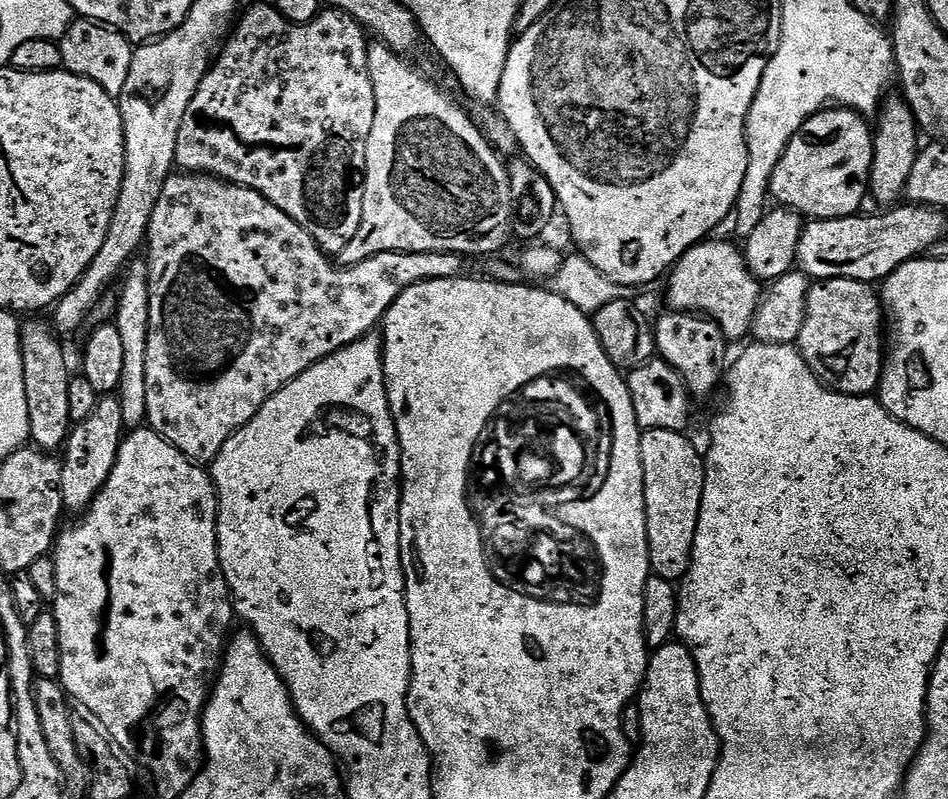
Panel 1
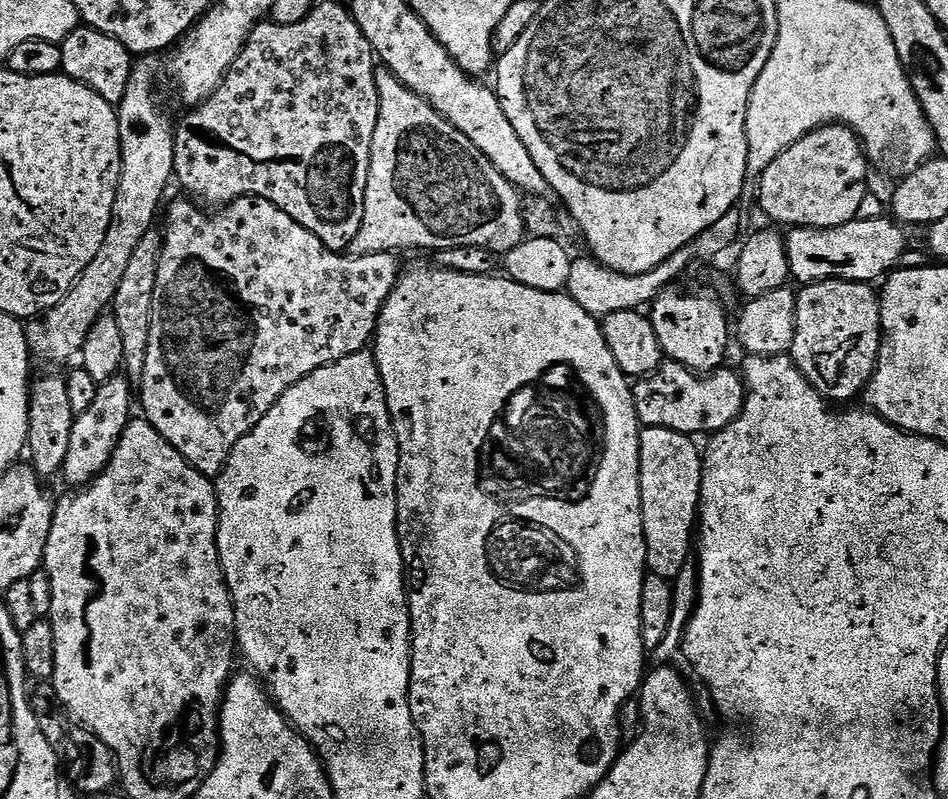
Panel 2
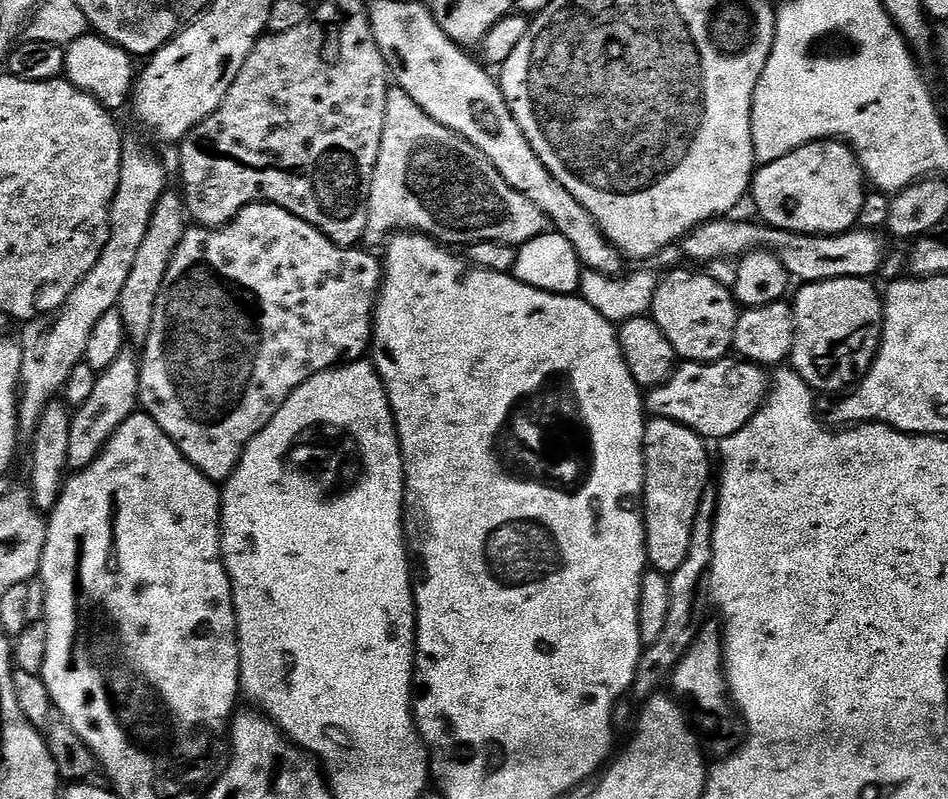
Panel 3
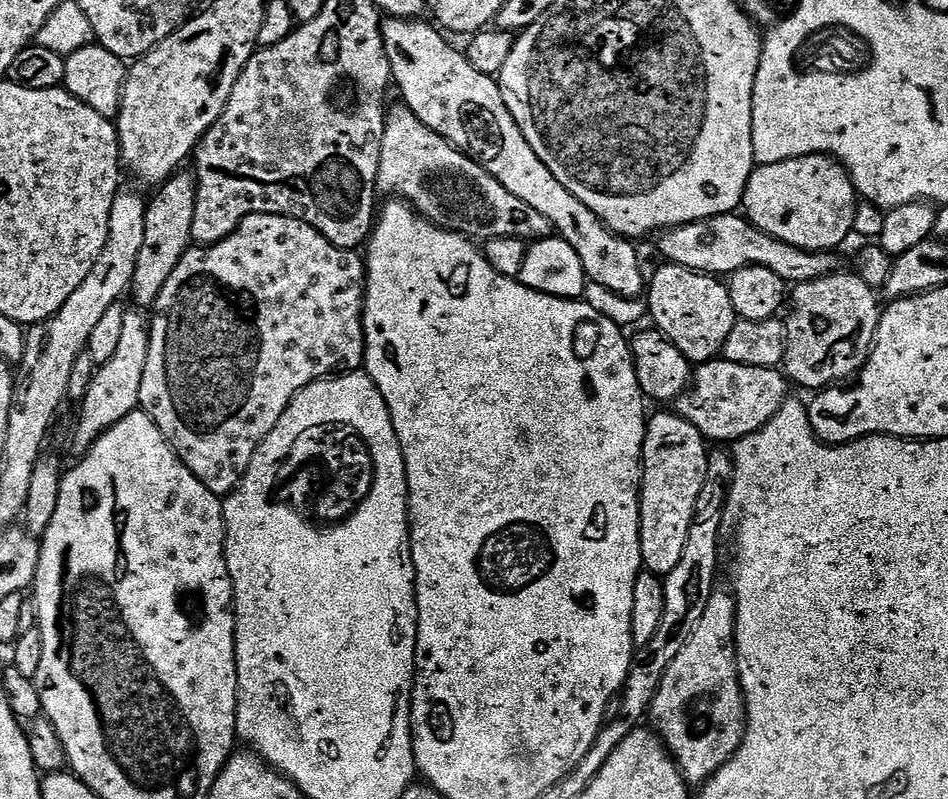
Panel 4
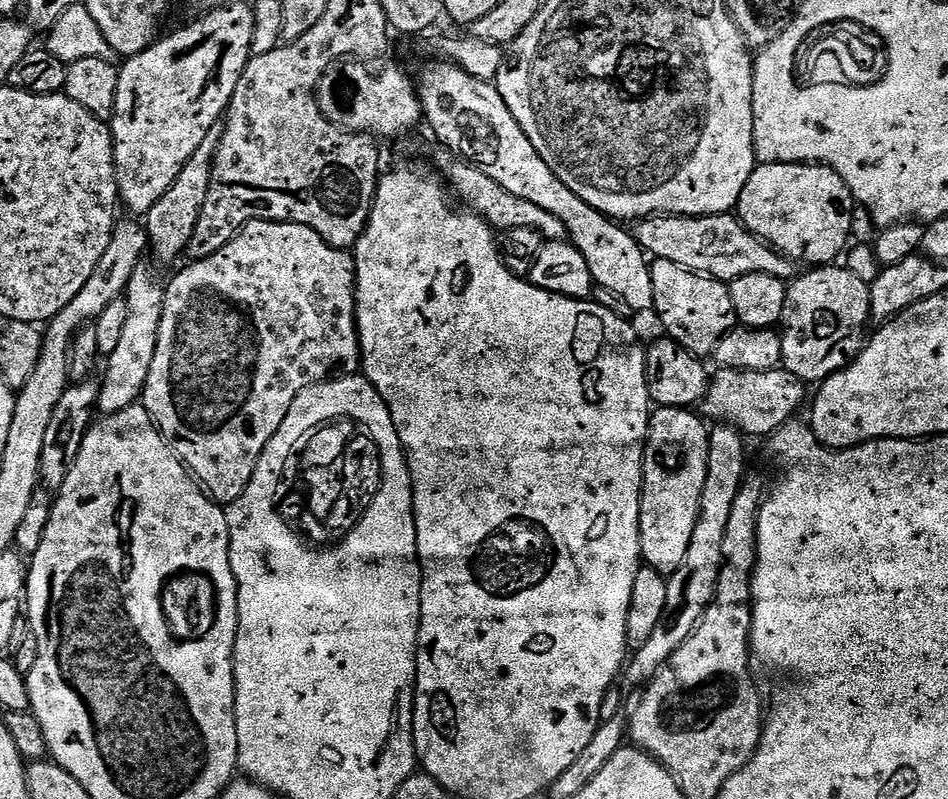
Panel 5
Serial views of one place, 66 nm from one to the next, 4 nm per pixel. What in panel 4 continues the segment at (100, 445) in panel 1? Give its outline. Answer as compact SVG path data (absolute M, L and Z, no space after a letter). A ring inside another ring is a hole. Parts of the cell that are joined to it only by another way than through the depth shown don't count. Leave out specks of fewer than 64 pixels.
M125 311L122 318L122 334L118 338L118 347L110 362L99 365L90 382L90 390L86 390L86 398L79 401L80 417L76 420L76 433L72 436L73 457L79 458L102 438L102 434L110 426L118 426L126 414L140 408L142 394L142 374L146 374L146 354L150 354L150 320L143 311Z

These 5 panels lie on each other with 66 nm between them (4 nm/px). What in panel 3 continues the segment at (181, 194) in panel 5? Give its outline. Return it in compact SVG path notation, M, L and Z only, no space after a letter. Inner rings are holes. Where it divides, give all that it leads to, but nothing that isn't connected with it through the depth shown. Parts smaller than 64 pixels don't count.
M165 190L162 198L158 198L158 206L154 206L154 214L150 214L146 238L134 258L126 286L122 286L118 311L122 314L127 339L136 346L143 346L150 338L150 326L154 326L154 306L158 306L158 294L162 290L162 282L166 282L166 270L170 270L170 258L174 258L174 250L178 250L178 242L182 242L186 231L185 197L183 200L178 193L172 191Z

